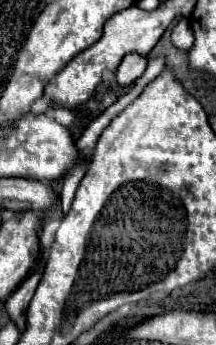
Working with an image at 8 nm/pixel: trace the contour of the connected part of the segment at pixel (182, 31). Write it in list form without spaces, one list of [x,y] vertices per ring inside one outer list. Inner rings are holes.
[[[180,19],[180,21],[178,21],[178,25],[172,29],[170,39],[172,39],[172,45],[174,45],[176,49],[188,51],[188,49],[192,47],[194,35],[192,35],[192,29],[190,29],[190,25],[188,25],[188,19]]]

